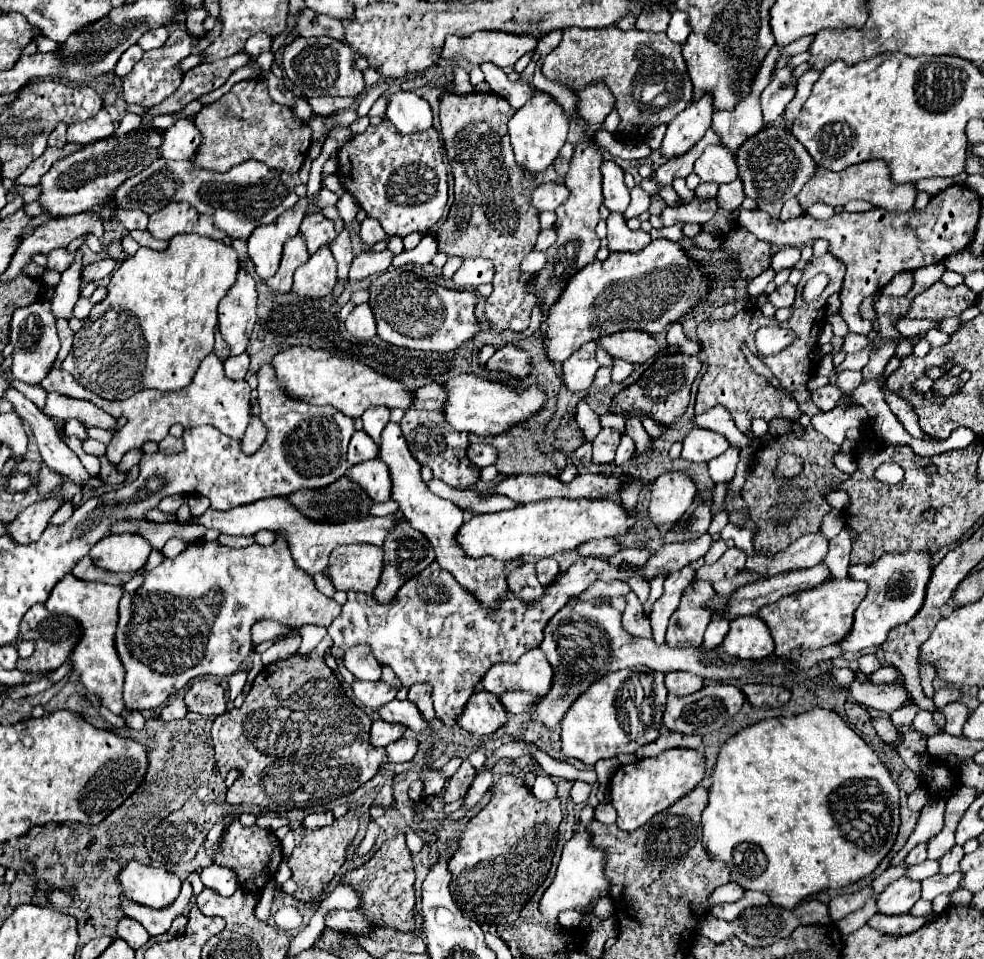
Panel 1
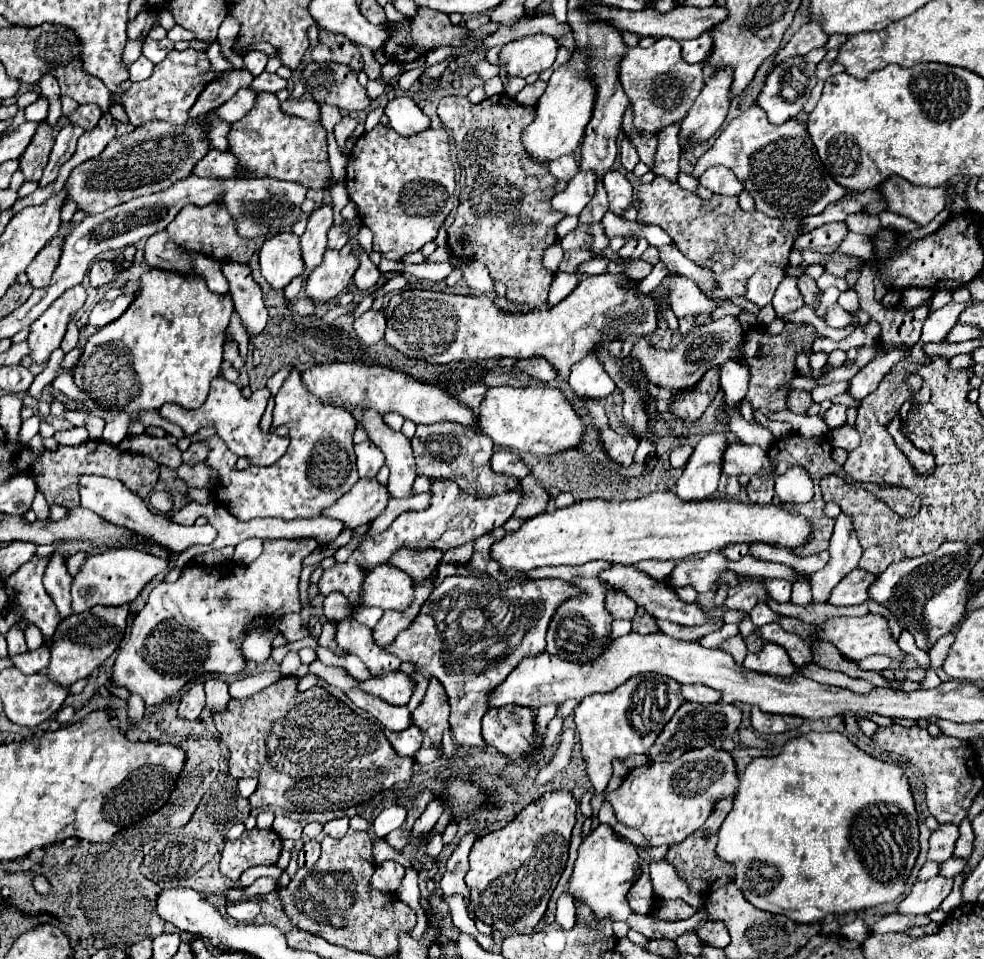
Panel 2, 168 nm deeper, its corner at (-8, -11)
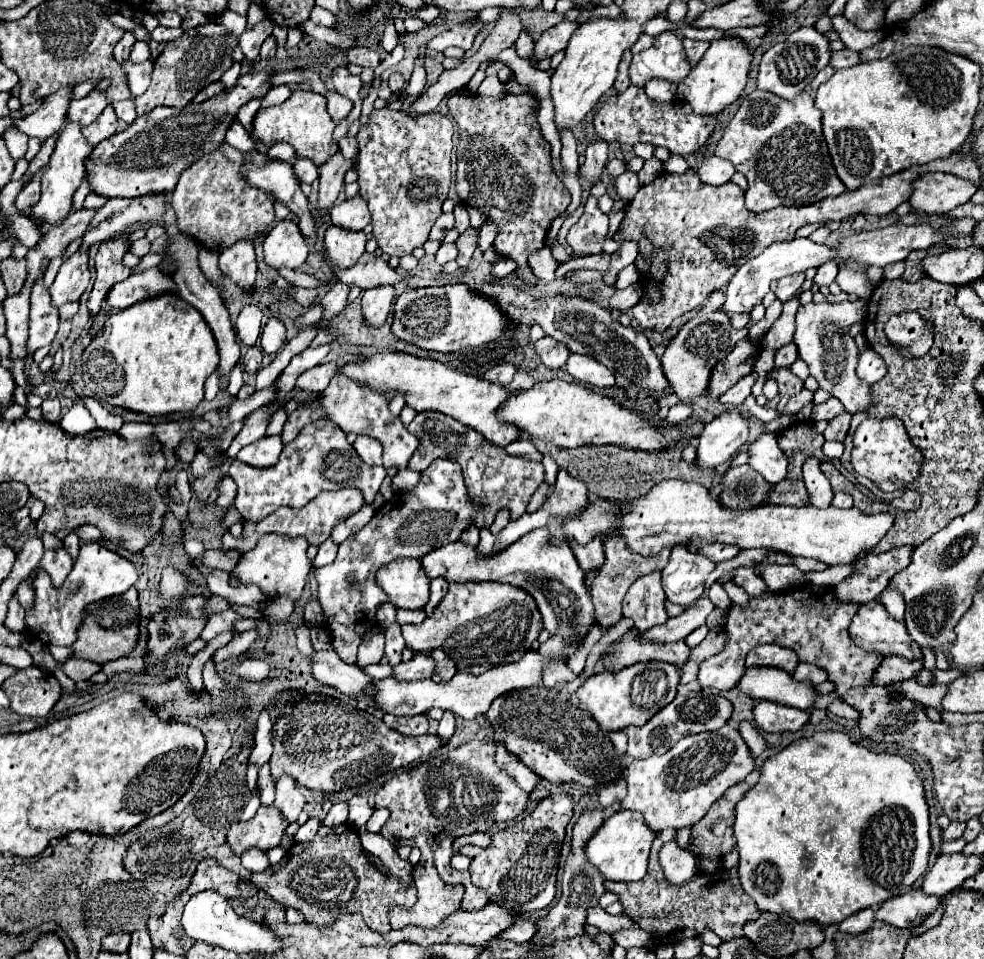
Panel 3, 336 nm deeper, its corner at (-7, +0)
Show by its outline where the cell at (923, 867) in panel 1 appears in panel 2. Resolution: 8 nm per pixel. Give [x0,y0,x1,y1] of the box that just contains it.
[941,858,967,878]

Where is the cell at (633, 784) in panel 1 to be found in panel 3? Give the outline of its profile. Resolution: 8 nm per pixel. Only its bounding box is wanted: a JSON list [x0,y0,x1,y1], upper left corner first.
[618,723,754,833]

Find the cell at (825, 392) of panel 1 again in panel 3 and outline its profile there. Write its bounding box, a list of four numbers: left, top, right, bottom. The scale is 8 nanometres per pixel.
[812,397,844,421]

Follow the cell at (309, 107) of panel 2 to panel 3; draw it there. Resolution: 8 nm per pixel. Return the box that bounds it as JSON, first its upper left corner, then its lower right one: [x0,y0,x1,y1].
[262,85,290,107]

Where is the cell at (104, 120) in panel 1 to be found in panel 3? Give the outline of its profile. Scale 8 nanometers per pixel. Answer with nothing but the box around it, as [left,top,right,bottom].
[82,105,118,147]

